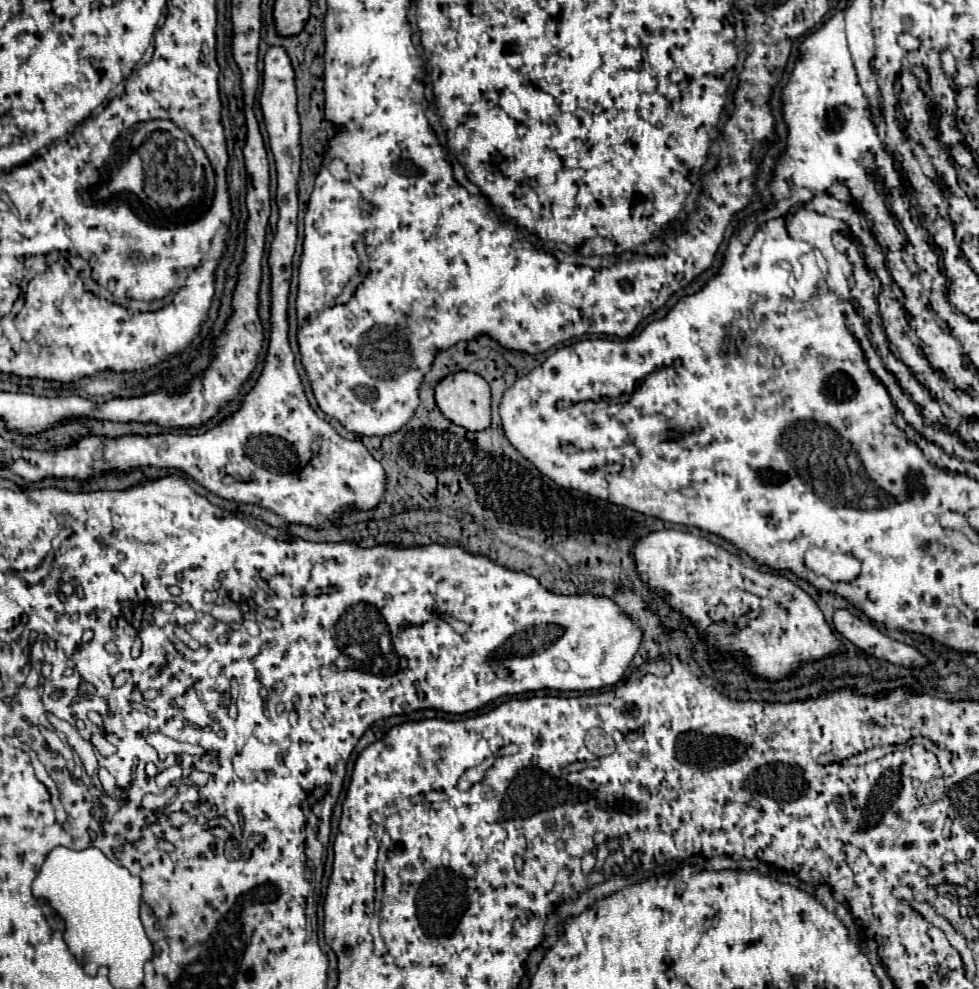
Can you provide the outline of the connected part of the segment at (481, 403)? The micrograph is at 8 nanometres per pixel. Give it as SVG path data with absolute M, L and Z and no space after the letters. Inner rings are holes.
M463 370L443 378L435 388L435 402L453 424L469 432L481 432L491 426L491 388L479 374Z

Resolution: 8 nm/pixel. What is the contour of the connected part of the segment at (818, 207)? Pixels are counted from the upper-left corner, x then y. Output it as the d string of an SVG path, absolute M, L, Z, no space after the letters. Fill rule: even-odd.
M843 11L837 12L799 44L799 58L795 62L789 82L781 90L781 98L781 112L787 124L787 146L777 158L773 178L769 182L773 202L791 196L789 180L793 180L797 188L809 188L815 194L813 200L803 204L805 210L815 210L847 222L847 210L843 210L843 206L847 204L841 204L827 196L827 188L833 182L843 182L843 166L849 166L855 156L861 154L859 146L852 144L861 142L863 150L873 152L877 176L883 178L883 186L887 186L887 178L895 178L895 162L891 162L891 154L885 150L881 140L877 140L877 130L871 122L871 114L867 108L869 100L865 98L859 86L847 47ZM848 147L851 150L848 150Z

